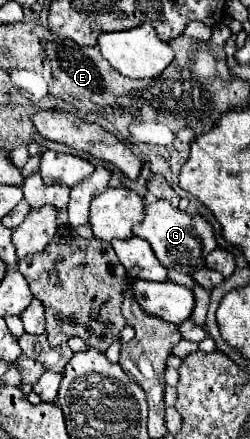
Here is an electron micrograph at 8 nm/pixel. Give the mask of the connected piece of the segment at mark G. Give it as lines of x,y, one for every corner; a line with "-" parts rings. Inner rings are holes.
154,201
146,205
144,221
134,225
132,233
152,245
154,255
166,269
176,269
178,273
194,273
196,269
202,269
208,253
216,249
216,239
210,223
200,215
190,215
172,207
170,201

